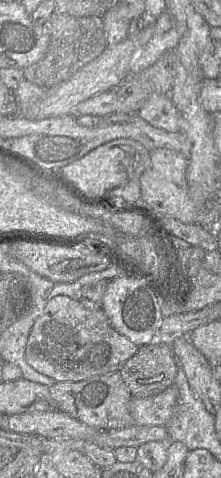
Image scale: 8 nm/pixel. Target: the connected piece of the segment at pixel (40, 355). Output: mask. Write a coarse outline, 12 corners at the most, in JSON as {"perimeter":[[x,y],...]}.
{"perimeter":[[50,299],[25,358],[56,382],[119,371],[138,348],[102,309]]}

